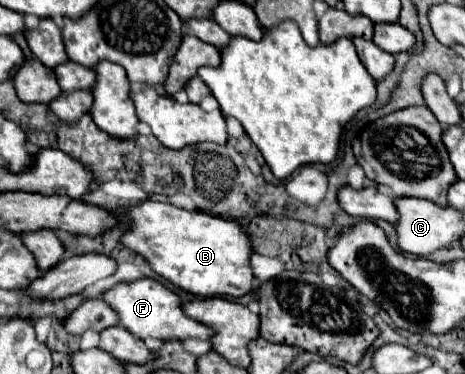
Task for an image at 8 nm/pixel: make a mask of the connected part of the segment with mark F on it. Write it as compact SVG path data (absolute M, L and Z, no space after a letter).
M139 278L133 282L117 282L113 288L105 290L101 298L117 312L119 324L129 330L133 336L139 336L141 340L155 338L155 340L183 340L183 338L199 338L209 340L213 336L213 330L199 324L197 320L185 316L181 312L181 300L177 294L173 294L169 288L165 288L161 282L153 278Z

